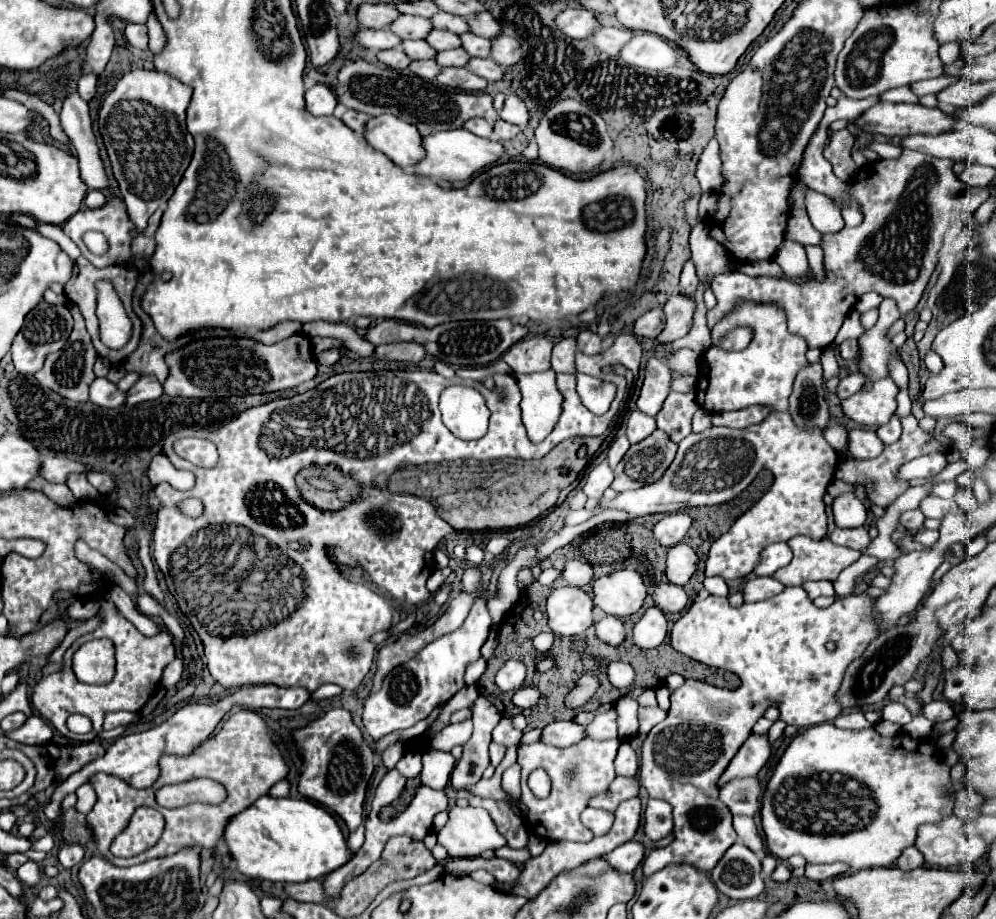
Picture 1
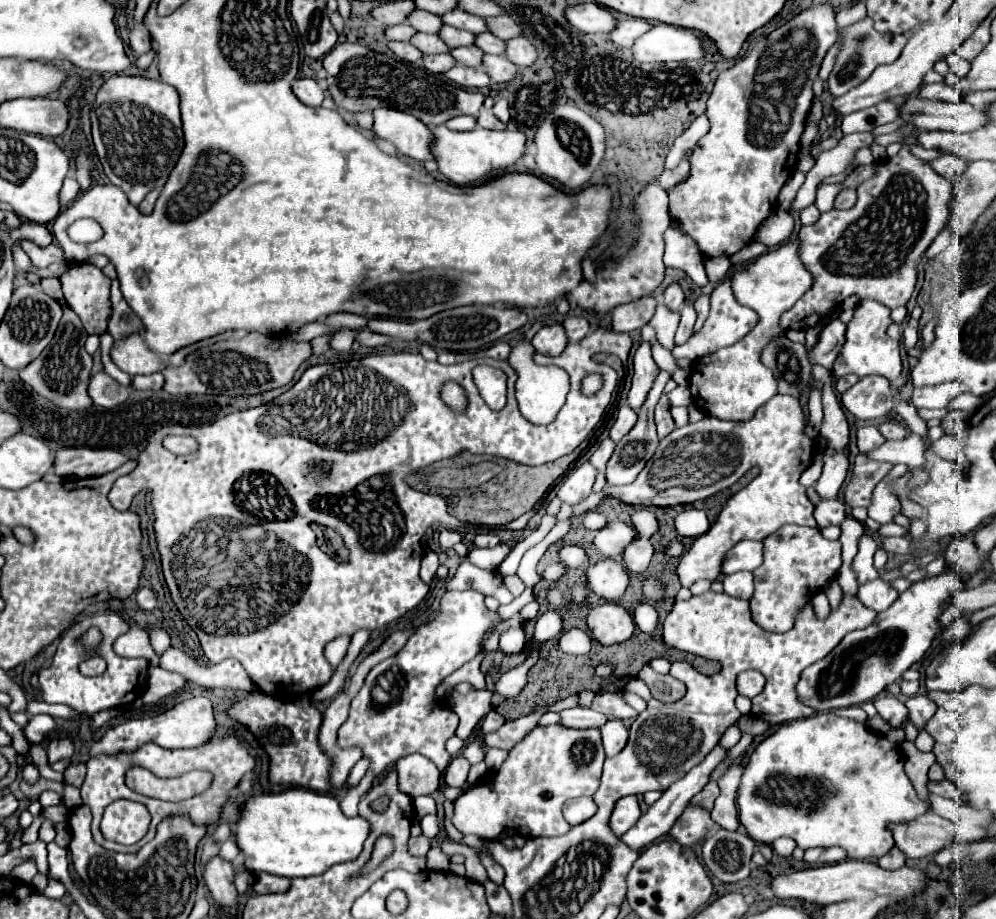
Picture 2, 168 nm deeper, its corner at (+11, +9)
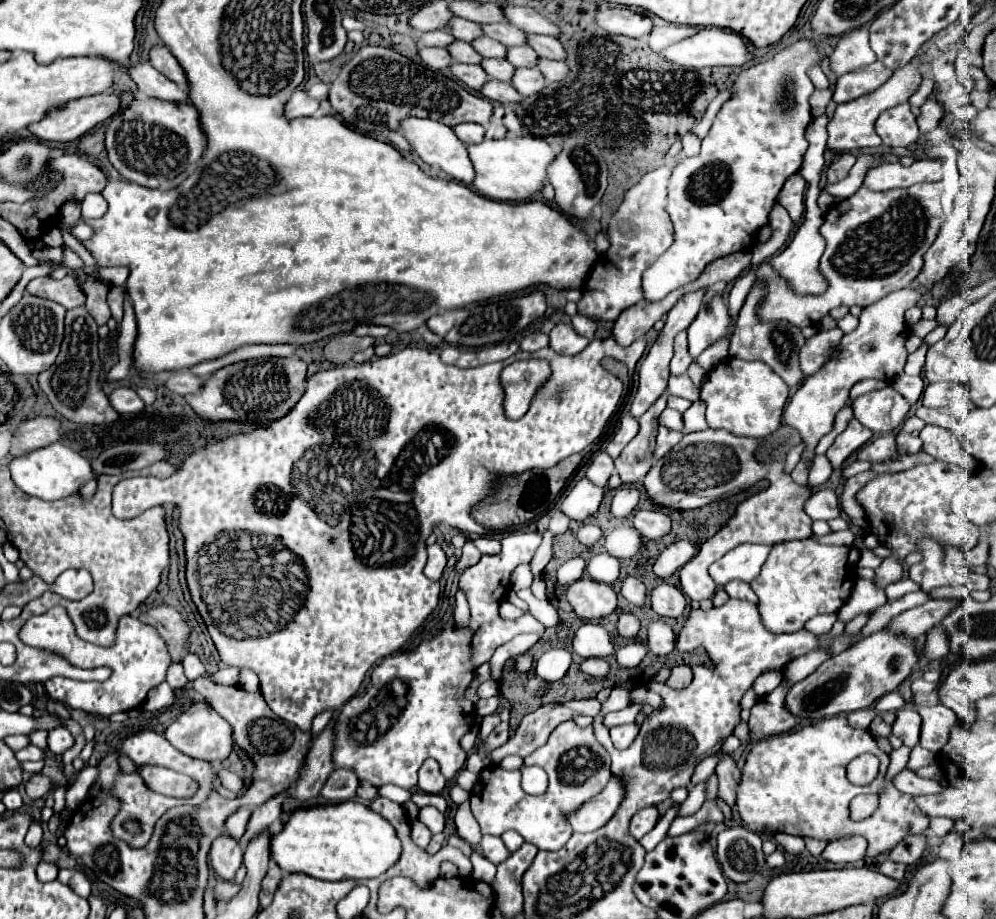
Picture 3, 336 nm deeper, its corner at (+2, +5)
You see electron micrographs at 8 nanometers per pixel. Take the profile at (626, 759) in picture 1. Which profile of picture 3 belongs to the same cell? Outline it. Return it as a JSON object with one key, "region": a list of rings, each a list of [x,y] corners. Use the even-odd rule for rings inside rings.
{"region":[[[626,724],[626,726],[610,728],[610,738],[618,750],[628,748],[634,742],[636,734],[638,734],[638,724]]]}

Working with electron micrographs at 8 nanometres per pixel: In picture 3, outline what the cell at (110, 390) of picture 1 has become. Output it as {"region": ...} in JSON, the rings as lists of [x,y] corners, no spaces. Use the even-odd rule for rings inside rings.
{"region":[[[116,388],[110,394],[110,402],[112,408],[122,414],[138,414],[144,408],[144,402],[132,388]]]}

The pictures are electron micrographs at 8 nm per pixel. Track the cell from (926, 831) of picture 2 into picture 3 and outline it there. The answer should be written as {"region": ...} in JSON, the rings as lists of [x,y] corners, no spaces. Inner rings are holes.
{"region":[[[916,834],[916,836],[906,836],[902,842],[896,844],[896,848],[890,850],[890,860],[892,862],[902,862],[902,864],[914,864],[920,860],[922,852],[926,850],[926,836]]]}

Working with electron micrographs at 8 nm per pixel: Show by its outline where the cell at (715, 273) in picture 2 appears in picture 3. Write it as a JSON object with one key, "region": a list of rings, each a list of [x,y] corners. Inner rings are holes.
{"region":[[[716,296],[710,304],[706,304],[706,310],[698,312],[698,316],[688,328],[690,354],[696,358],[720,338],[732,336],[734,326],[736,320],[728,314],[728,306],[720,296]]]}

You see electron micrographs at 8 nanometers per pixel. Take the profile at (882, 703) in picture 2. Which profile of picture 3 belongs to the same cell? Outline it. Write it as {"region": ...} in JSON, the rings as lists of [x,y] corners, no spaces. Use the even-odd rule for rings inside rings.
{"region":[[[898,710],[896,712],[896,722],[892,726],[892,734],[896,734],[898,738],[902,738],[904,746],[912,748],[918,744],[920,740],[920,726],[922,726],[922,718],[916,710]]]}

